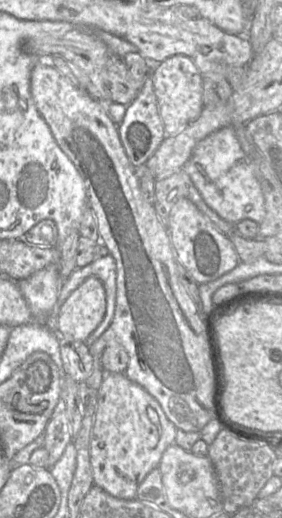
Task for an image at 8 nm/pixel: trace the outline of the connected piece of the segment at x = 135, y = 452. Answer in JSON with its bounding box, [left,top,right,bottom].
[90,373,177,500]

